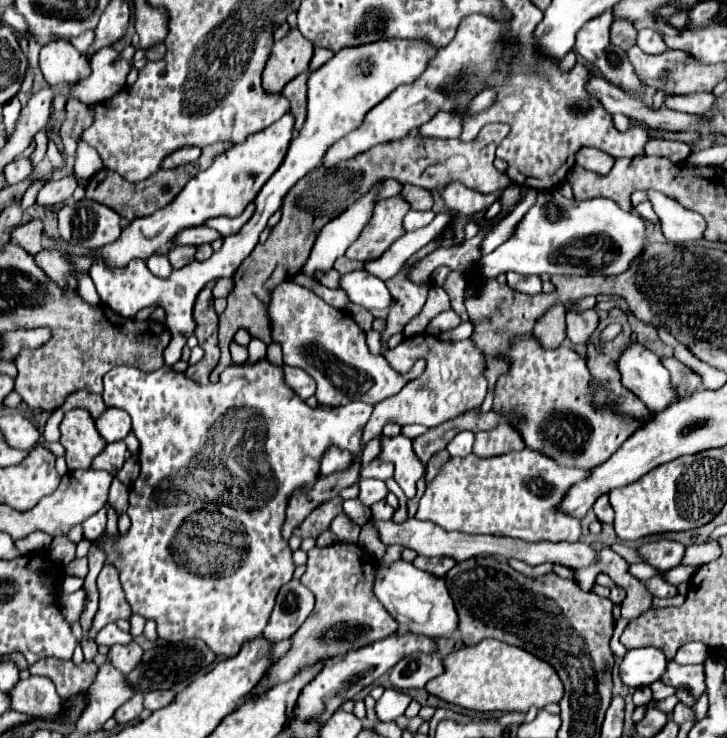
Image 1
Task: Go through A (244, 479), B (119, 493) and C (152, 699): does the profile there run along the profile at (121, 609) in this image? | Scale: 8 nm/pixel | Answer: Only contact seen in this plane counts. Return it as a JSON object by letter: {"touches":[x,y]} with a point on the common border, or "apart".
{"A":{"touches":[121,586]},"B":"apart","C":"apart"}

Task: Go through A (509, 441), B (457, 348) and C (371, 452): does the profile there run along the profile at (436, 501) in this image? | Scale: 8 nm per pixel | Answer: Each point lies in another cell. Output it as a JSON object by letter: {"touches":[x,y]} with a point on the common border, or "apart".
{"A":{"touches":[497,455]},"B":"apart","C":"apart"}

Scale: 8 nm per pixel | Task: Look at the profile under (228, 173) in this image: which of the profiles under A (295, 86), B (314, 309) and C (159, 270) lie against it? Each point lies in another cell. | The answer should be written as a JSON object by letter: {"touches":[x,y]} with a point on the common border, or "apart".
{"A":{"touches":[294,118]},"B":"apart","C":{"touches":[156,253]}}

